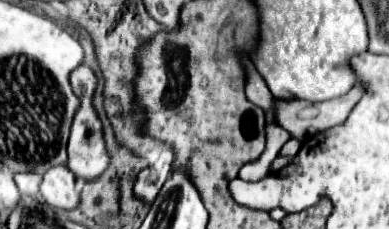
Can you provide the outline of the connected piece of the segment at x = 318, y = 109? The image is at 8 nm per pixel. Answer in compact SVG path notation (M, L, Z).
M356 83L350 93L340 99L330 99L322 103L308 103L302 99L276 101L276 119L278 125L284 127L294 139L304 141L314 133L342 125L342 121L346 121L346 117L364 93L364 85Z

